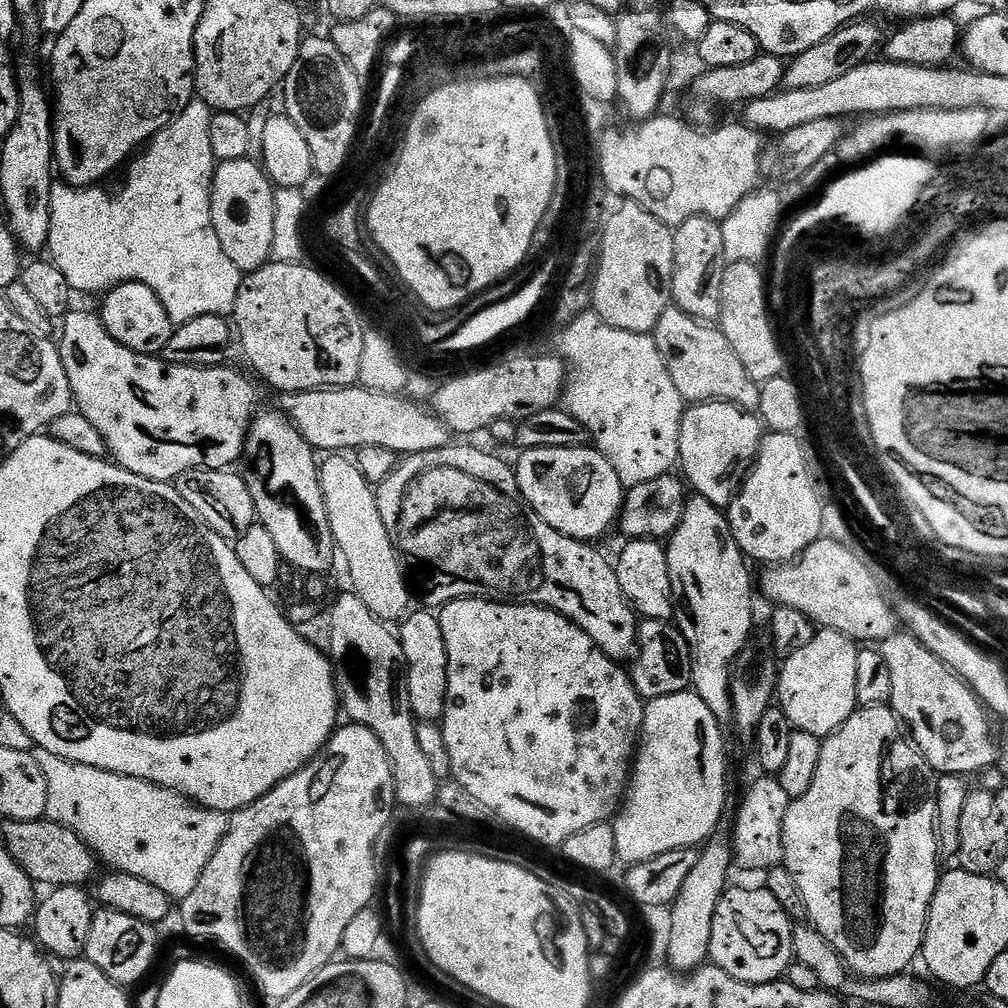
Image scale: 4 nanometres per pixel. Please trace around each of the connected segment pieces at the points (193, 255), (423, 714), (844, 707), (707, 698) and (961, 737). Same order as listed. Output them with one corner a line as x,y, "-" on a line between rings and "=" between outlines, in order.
193,102
175,120
171,120
158,135
153,136
147,147
131,161
131,164
133,164
132,169
128,172
128,181
125,182
124,189
117,196
111,196
110,193
103,192
103,187
100,186
74,188
63,182
53,183
52,193
50,194
50,234
48,235
46,252
52,264
58,266
58,270
62,270
66,282
70,282
73,293
100,292
99,294
104,294
118,284
135,282
150,286
150,290
154,290
154,294
158,294
158,302
162,302
162,306
166,306
166,314
170,314
173,325
179,326
190,322
194,318
202,318
203,316
227,317
229,315
230,288
228,292
228,272
230,273
230,265
222,246
218,242
218,234
212,228
211,211
206,210
206,180
205,177
204,180
200,177
200,164
196,160
188,160
191,158
192,152
202,148
202,120
200,124
200,115
205,114
205,112
204,104
=
428,610
423,611
413,611
405,616
398,628
400,643
404,646
408,705
412,708
412,715
417,721
440,722
444,719
448,701
448,659
439,615
=
820,630
798,654
783,657
778,668
776,696
778,707
790,718
795,731
827,738
856,713
859,653
857,641
846,634
=
695,494
689,495
686,506
682,510
682,522
678,522
678,526
672,531
671,536
666,541
666,551
668,554
668,565
670,566
670,586
672,587
672,600
676,604
674,613
674,623
680,629
680,633
686,638
686,642
690,646
690,654
692,655
692,688
696,696
702,698
702,702
706,702
706,706
710,706
710,714
714,714
714,718
721,726
728,726
733,723
732,718
732,691
730,690
730,682
732,681
732,666
736,655
743,650
744,645
749,643
752,632
752,588
754,592
754,576
748,573
750,567
749,561
746,559
744,552
738,546
738,542
733,538
732,531
728,525
727,515
721,509
712,505
706,498
=
897,634
886,638
879,645
879,650
882,658
886,658
886,667
890,669
894,689
890,707
906,725
912,743
926,758
933,773
968,778
971,777
971,772
980,772
983,768
988,768
991,764
993,767
997,763
998,739
996,740
992,733
993,721
990,713
961,676
955,676
945,664
934,658
934,654
930,654
930,650
926,650
926,646
922,646
922,642
918,642
910,634

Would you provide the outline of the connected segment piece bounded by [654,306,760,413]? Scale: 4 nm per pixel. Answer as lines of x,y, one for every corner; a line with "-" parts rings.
670,306
662,318
658,318
654,337
671,381
689,405
710,404
717,400
723,404
735,404
737,408
750,413
759,409
760,385
750,378
750,374
746,374
746,366
738,362
738,354
734,354
719,327
696,320
681,308

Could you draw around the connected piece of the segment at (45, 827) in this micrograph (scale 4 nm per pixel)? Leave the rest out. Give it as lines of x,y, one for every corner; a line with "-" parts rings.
50,819
31,820
30,822
18,822
9,820
3,825
4,837
2,843
8,848
8,853
37,885
48,884
49,889
75,888
87,885
87,880
98,869
96,855
66,826
56,824

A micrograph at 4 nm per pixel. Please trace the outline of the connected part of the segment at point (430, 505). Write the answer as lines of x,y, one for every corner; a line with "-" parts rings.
439,448
429,452
414,452
405,455
397,463
388,479
379,485
381,493
388,492
392,484
412,484
408,488
408,493
404,496
404,501
400,504
400,525
394,528
394,543
401,555
406,560
406,576
409,581
420,591
420,596
425,600
427,607
432,610
439,610
452,600
471,600
473,598
487,598
497,602
516,601
521,604
539,604
546,608
552,608
555,612
560,612
574,626
578,626
590,637
596,645
604,651
610,659
617,662
624,662
635,653
636,629
638,627
638,616
627,598
622,594
622,586
618,586
618,574
616,573
613,561
607,560
602,553
591,543
583,540
575,540
569,536
564,536
558,530
554,530
542,519
536,511
524,502
524,497
520,494
520,487
516,481
516,474
511,463
507,464
504,460
499,460
496,456
491,456
488,452
483,452
480,448

